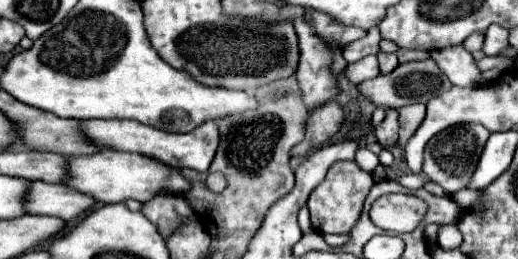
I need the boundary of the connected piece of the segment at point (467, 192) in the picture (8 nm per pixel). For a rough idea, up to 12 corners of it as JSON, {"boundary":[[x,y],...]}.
{"boundary":[[462,189],[448,195],[460,207],[470,207],[478,201],[480,191]]}

